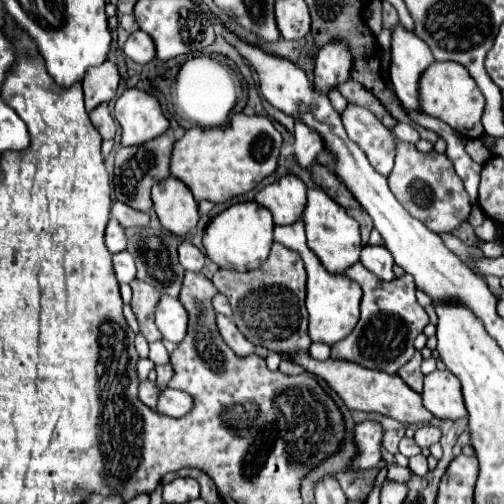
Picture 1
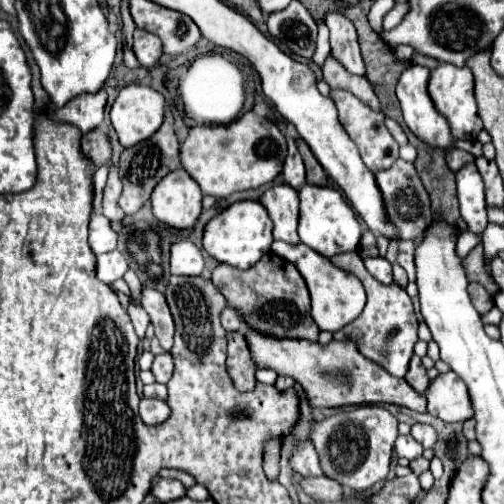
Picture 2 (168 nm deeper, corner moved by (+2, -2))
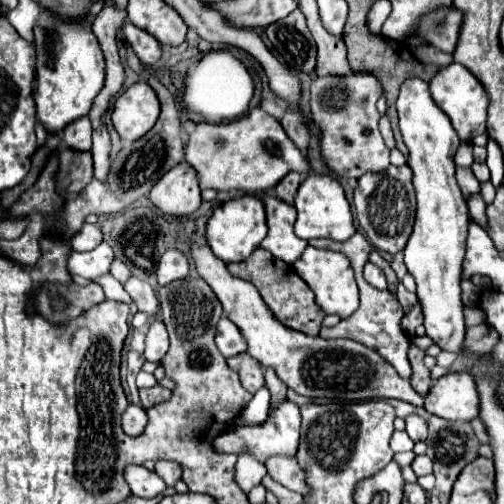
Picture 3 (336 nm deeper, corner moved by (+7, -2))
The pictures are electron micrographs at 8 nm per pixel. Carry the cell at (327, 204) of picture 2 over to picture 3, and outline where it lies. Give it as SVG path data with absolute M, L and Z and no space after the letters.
M309 174L297 190L295 208L297 208L295 234L303 240L331 238L335 242L345 242L355 234L353 216L351 216L351 208L349 208L349 202L345 198L345 192L343 192L341 184L331 176Z

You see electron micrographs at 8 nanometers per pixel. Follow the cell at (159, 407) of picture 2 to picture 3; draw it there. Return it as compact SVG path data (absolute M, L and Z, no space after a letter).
M131 404L123 414L123 430L131 436L139 436L145 430L147 422L149 422L149 418L147 418L145 408L141 408L137 404Z

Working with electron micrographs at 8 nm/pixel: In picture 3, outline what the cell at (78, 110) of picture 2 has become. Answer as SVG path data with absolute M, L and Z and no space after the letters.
M81 118L81 122L73 122L69 130L63 132L63 142L73 150L89 150L91 148L91 120Z

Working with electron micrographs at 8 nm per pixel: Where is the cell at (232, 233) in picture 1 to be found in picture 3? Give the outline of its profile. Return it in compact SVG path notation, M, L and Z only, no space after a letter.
M241 196L235 200L227 200L213 210L207 222L205 236L207 236L207 246L213 250L213 254L229 264L231 260L241 262L249 254L253 254L253 250L259 248L265 234L267 234L267 224L265 224L263 202L255 196Z

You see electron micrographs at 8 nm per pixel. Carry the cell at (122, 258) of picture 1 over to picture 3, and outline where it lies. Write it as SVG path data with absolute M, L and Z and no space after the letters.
M101 242L91 252L73 252L69 256L67 268L69 268L71 274L77 274L77 276L93 280L93 278L109 274L109 266L111 266L113 258L115 256L113 256L111 246L107 242Z

